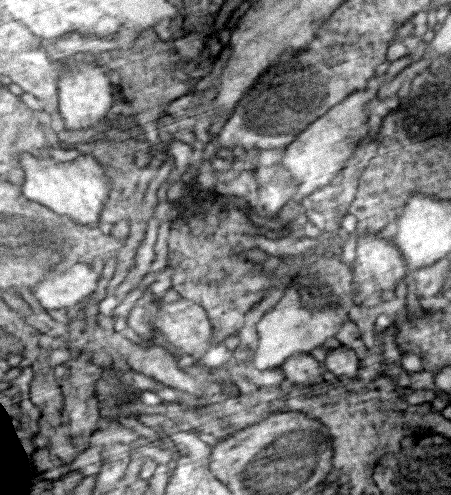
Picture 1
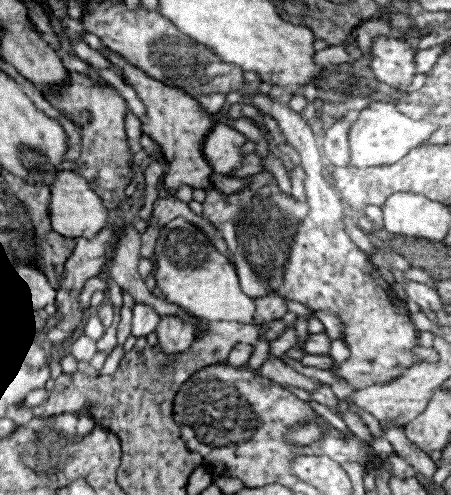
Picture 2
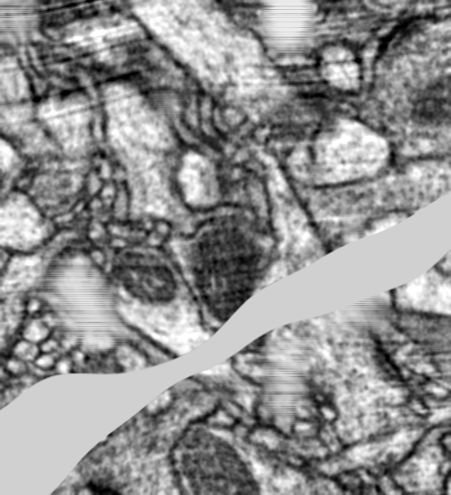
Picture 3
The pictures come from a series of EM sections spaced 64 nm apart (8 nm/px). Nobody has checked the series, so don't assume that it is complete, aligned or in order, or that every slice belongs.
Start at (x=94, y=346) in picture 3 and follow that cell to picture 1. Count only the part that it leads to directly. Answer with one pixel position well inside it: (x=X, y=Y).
(x=342, y=361)

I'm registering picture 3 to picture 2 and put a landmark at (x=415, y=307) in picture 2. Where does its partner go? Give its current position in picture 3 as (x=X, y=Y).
(x=408, y=373)

